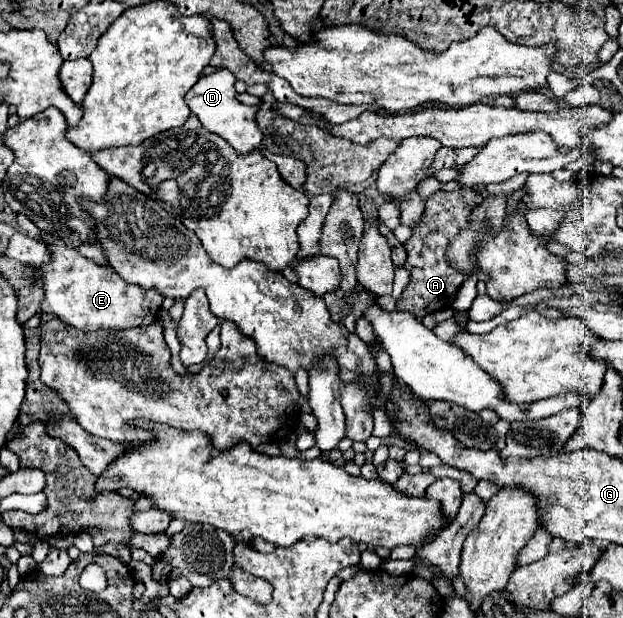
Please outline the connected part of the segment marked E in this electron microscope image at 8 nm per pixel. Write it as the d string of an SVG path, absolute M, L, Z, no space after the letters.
M41 231L41 239L51 251L51 259L41 267L35 267L45 291L45 299L41 303L43 313L55 313L61 321L81 331L127 329L147 325L157 319L161 303L165 299L159 291L125 283L123 279L119 279L119 275L115 275L115 271L111 271L111 267L97 265L55 235Z

